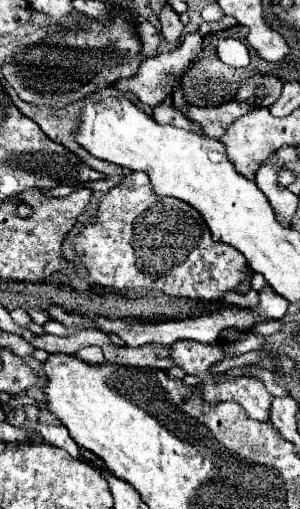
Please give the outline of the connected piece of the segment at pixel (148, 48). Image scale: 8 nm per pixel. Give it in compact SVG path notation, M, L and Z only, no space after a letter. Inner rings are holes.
M137 16L137 26L139 26L139 36L143 42L143 54L149 56L157 56L157 46L161 44L161 34L157 32L157 28L153 24L149 24L145 18Z

